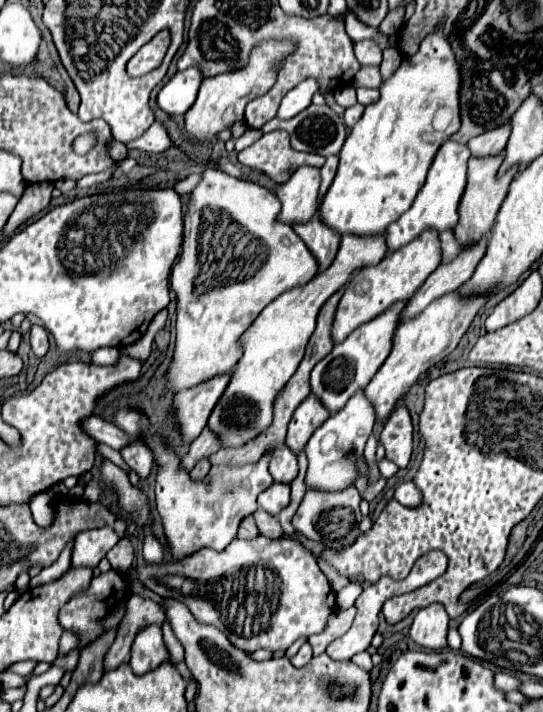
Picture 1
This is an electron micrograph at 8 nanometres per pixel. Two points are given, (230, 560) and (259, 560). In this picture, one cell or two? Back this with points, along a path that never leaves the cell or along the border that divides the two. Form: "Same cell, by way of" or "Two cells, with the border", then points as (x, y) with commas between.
Same cell, by way of (245, 559)

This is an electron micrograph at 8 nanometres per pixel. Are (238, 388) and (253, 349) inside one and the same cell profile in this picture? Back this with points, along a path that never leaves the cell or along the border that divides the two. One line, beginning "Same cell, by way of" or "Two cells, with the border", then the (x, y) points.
Same cell, by way of (252, 382)

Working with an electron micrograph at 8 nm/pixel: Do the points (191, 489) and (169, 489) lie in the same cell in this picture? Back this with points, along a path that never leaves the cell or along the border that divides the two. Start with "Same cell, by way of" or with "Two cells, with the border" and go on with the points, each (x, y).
Same cell, by way of (180, 495)

